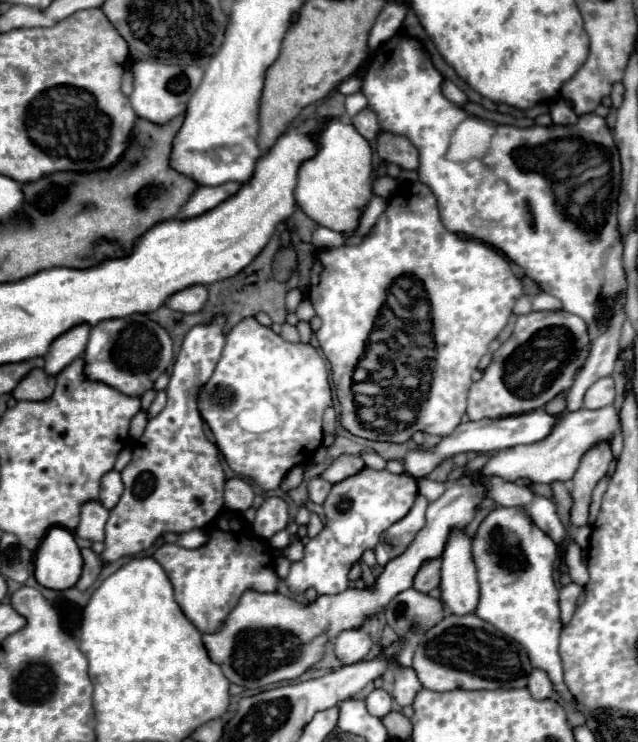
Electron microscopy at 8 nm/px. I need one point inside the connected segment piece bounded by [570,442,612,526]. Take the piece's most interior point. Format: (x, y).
(595, 462)

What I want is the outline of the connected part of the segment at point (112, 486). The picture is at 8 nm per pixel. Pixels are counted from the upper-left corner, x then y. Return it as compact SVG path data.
M110 470L102 476L102 484L100 484L100 502L110 510L114 508L114 504L118 502L120 494L124 490L124 484L120 480L120 474L116 470Z

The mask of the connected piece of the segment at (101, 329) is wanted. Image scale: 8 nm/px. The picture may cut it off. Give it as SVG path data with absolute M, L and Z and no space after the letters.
M132 314L128 318L102 320L90 328L88 346L84 352L86 376L96 382L104 382L124 394L142 396L152 388L154 380L168 368L174 358L172 338L168 332L150 320L146 314Z

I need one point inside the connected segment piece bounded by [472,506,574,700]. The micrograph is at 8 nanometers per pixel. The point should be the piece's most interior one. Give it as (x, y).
(515, 560)

